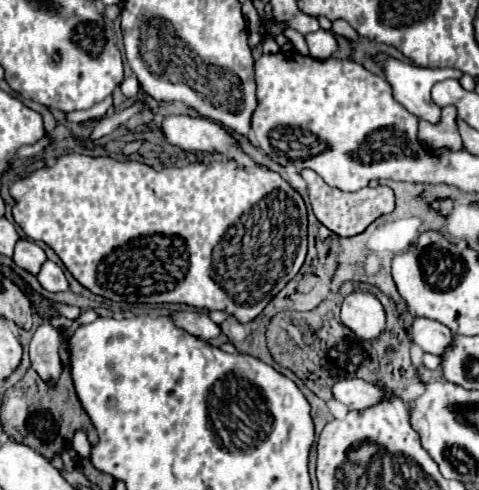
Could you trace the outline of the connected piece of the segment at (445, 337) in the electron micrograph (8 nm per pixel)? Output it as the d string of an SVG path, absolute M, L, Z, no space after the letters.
M414 318L410 334L412 334L412 342L424 352L444 354L444 350L452 348L452 338L454 338L452 330L448 330L444 324L436 320Z

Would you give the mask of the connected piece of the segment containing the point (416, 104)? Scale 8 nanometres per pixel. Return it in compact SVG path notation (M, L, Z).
M382 54L376 56L376 62L384 68L386 72L386 80L390 82L392 90L394 90L394 98L408 110L412 112L414 116L418 116L420 120L426 120L426 122L440 122L441 108L439 108L432 98L430 98L430 90L432 86L438 81L446 79L459 79L463 73L460 70L454 70L454 68L420 68L420 66L412 66L412 64L404 64L400 60L394 60L394 58L386 58Z

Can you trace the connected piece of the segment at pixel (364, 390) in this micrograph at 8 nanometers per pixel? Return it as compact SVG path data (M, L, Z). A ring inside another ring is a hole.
M348 378L334 386L334 398L346 404L350 410L366 410L368 406L376 406L376 402L384 398L384 390L360 378Z

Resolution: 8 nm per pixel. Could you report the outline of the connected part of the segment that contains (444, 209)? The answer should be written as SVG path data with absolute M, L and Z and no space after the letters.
M436 198L430 202L430 208L438 214L438 216L450 216L454 212L454 200L452 198Z

